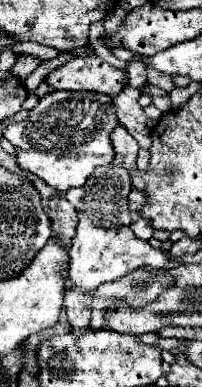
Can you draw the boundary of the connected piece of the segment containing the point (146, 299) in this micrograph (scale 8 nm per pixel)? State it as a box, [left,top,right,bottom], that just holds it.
[92,267,174,329]

